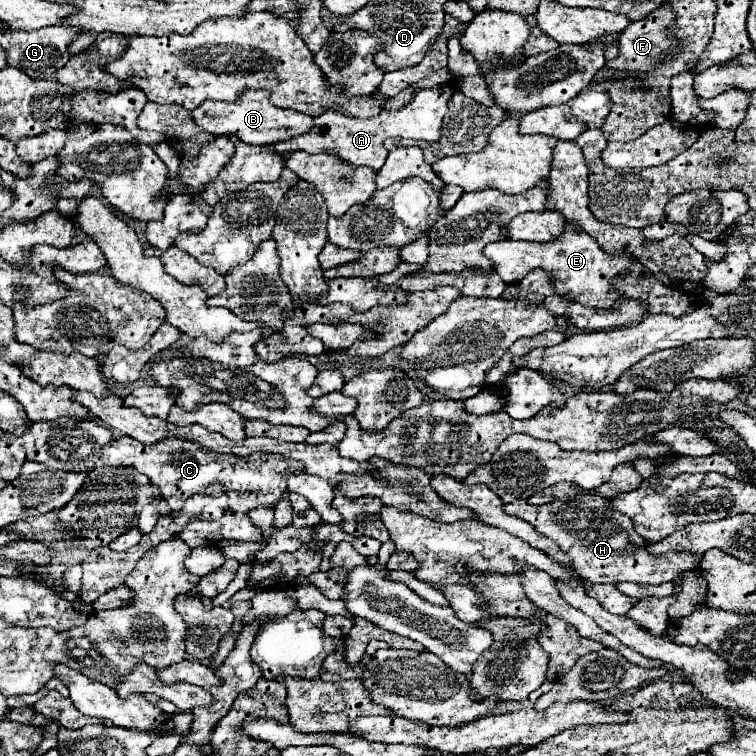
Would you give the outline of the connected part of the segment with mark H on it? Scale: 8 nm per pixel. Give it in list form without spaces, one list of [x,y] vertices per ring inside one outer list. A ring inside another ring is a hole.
[[[585,493],[571,499],[555,499],[545,505],[529,505],[519,499],[509,503],[509,515],[525,519],[539,533],[547,535],[551,541],[559,545],[559,549],[571,557],[571,569],[579,573],[587,583],[649,583],[659,585],[665,581],[673,581],[679,571],[699,569],[701,555],[691,553],[663,553],[651,555],[647,551],[647,541],[635,531],[631,519],[615,507],[611,507],[611,499],[601,499],[595,493]]]

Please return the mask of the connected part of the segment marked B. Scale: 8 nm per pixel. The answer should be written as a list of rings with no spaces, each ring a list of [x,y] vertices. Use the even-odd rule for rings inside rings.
[[[245,91],[235,103],[205,101],[197,109],[193,109],[191,115],[195,123],[203,127],[203,131],[215,135],[235,135],[249,145],[275,145],[295,135],[305,135],[313,127],[313,117],[271,105],[267,91]]]

